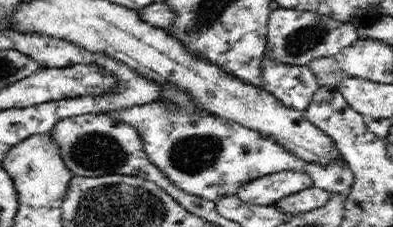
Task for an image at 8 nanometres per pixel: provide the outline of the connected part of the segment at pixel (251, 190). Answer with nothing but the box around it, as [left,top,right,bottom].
[236,171,314,206]

